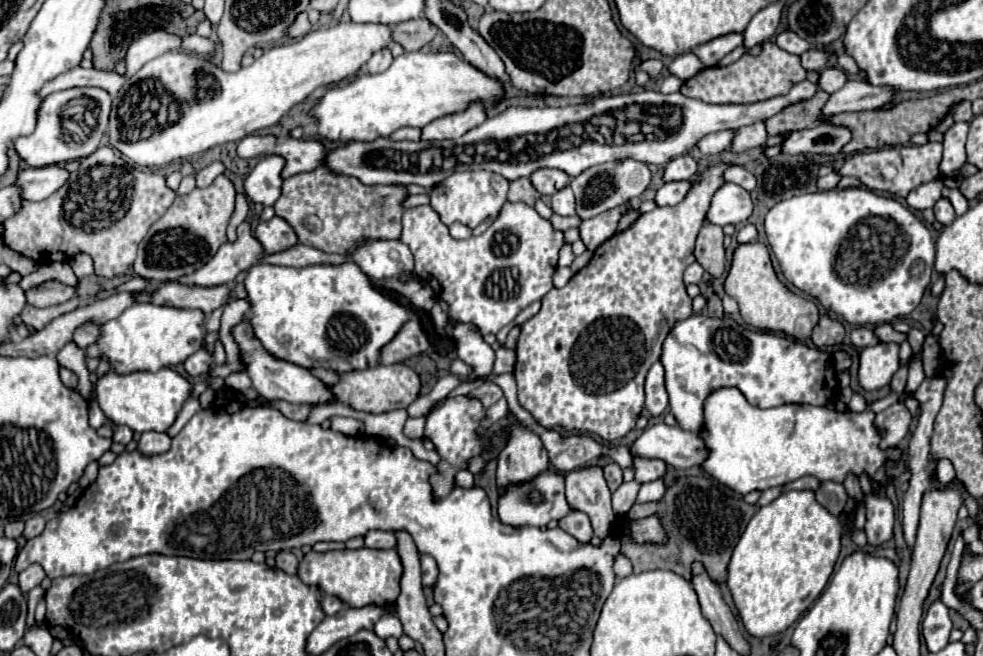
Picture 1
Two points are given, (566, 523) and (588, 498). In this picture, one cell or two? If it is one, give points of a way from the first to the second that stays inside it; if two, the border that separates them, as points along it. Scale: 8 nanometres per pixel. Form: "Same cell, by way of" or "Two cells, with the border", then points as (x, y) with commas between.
Two cells, with the border (574, 510), (582, 511), (583, 513), (586, 513), (589, 516), (594, 531), (594, 535)

